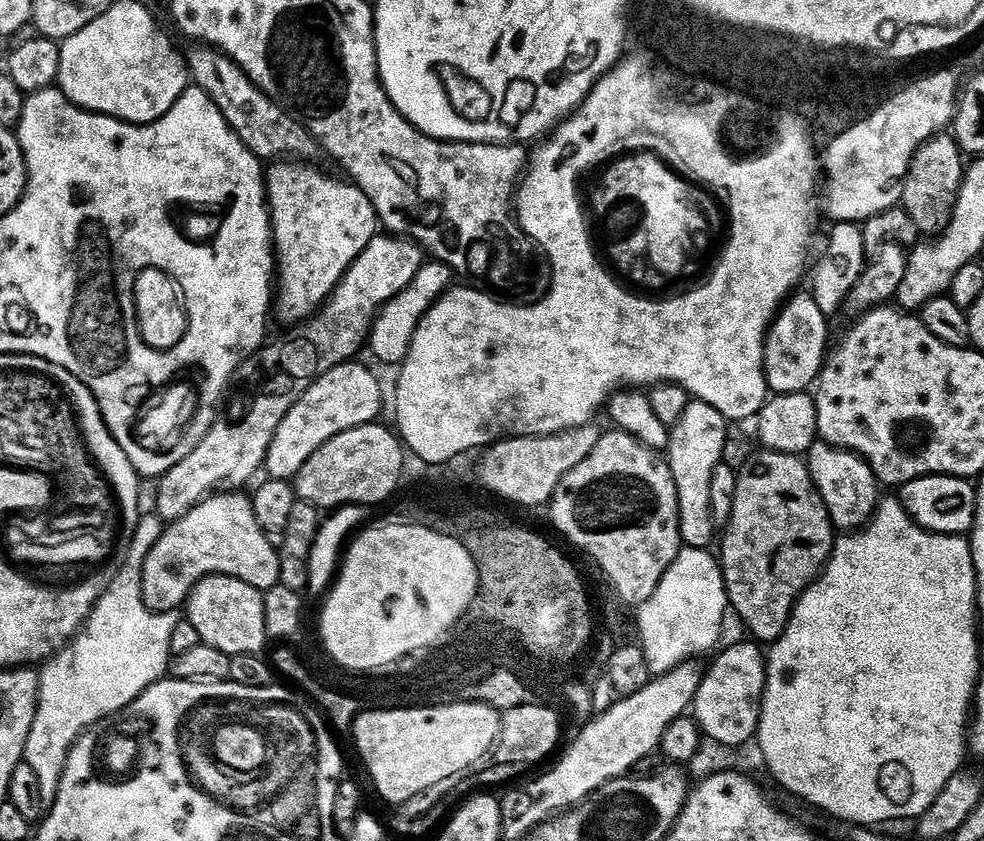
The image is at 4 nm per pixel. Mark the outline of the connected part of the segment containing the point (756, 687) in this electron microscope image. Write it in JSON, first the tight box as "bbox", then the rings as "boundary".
{"bbox":[693,643,767,748],"boundary":[[[757,643],[736,644],[728,648],[716,660],[716,669],[705,675],[700,692],[693,703],[701,733],[724,746],[738,748],[751,742],[760,724],[760,703],[764,700],[764,687],[767,686],[764,656]]]}

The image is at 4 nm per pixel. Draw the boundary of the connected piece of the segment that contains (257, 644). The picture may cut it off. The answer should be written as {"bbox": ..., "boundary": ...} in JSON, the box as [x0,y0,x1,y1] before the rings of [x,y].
{"bbox":[186,576,270,657],"boundary":[[[206,576],[193,587],[187,601],[186,613],[199,639],[214,650],[222,650],[230,657],[260,656],[263,648],[270,644],[268,627],[266,626],[265,593],[259,588],[250,586],[233,576]]]}

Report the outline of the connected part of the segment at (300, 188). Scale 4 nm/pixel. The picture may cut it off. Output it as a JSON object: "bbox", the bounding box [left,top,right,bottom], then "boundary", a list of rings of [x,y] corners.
{"bbox":[270,162,382,322],"boundary":[[[280,162],[270,172],[270,211],[274,229],[274,248],[279,268],[279,317],[296,322],[313,315],[313,308],[319,309],[329,301],[351,269],[352,265],[367,250],[371,240],[378,235],[382,221],[376,214],[372,199],[355,183],[347,179],[335,180],[316,168],[291,168],[291,163]]]}

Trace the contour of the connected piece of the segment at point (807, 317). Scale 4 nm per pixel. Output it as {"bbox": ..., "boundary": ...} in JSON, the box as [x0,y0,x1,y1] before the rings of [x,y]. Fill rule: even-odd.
{"bbox":[770,295,829,396],"boundary":[[[793,295],[787,301],[774,328],[775,335],[776,332],[780,335],[780,361],[776,364],[776,372],[780,377],[771,381],[770,388],[773,393],[781,396],[789,396],[795,392],[807,393],[821,379],[826,368],[824,355],[828,352],[829,317],[824,315],[811,295],[800,295]]]}

